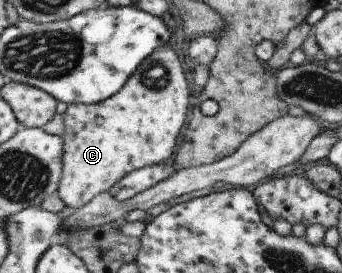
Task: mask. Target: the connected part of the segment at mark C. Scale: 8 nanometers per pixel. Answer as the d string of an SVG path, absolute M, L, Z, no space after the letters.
M163 44L157 52L131 76L126 87L116 96L100 104L69 104L63 112L65 134L63 140L63 178L59 184L59 197L69 208L80 208L94 200L99 194L111 191L123 178L131 172L143 168L153 168L157 164L165 164L176 156L179 136L187 124L191 99L189 78L185 76L183 64L171 44Z

